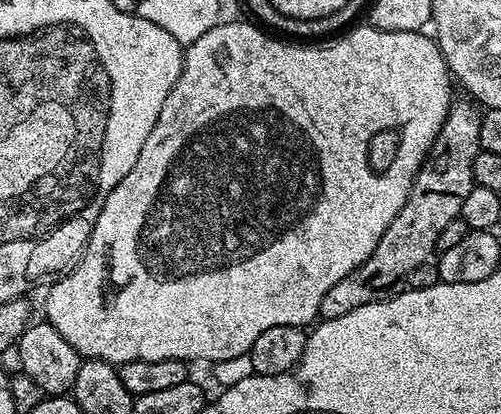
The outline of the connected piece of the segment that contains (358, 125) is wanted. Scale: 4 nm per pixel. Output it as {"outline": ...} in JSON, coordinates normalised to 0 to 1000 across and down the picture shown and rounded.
{"outline":[[[453,51],[421,65],[413,85],[397,85],[397,94],[367,121],[369,150],[357,191],[349,210],[341,210],[333,249],[325,249],[325,268],[317,268],[317,287],[309,287],[309,307],[301,307],[301,326],[293,326],[293,345],[285,345],[269,403],[261,403],[222,471],[214,471],[158,628],[114,674],[124,679],[104,681],[108,688],[90,717],[88,773],[110,790],[164,865],[212,872],[236,886],[269,867],[357,867],[371,877],[381,867],[443,872],[495,853],[509,819],[539,790],[609,790],[615,775],[631,778],[645,713],[653,713],[685,664],[701,664],[709,645],[737,623],[756,577],[764,577],[764,558],[780,548],[788,519],[796,519],[804,490],[812,490],[840,396],[904,256],[906,188],[880,116],[858,82],[854,89],[854,77],[756,75],[745,60],[721,56],[641,106],[579,104],[539,85],[511,58]]]}

